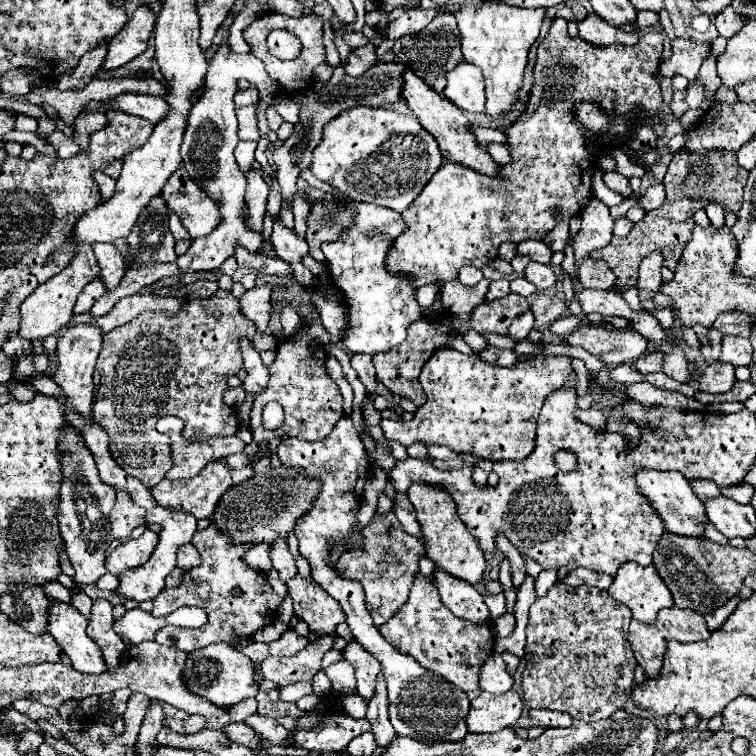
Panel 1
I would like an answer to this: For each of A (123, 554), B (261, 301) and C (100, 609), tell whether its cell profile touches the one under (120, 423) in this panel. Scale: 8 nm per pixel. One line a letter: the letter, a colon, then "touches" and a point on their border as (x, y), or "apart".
A: apart
B: touches (248, 318)
C: apart

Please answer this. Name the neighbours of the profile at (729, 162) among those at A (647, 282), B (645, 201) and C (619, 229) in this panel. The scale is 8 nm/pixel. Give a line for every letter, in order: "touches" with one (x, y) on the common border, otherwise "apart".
A: touches (644, 258)
B: touches (662, 202)
C: touches (626, 234)

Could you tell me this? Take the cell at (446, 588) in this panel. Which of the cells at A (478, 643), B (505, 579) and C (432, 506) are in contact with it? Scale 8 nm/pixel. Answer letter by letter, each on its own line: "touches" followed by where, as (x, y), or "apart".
A: touches (452, 611)
B: apart
C: touches (454, 576)

